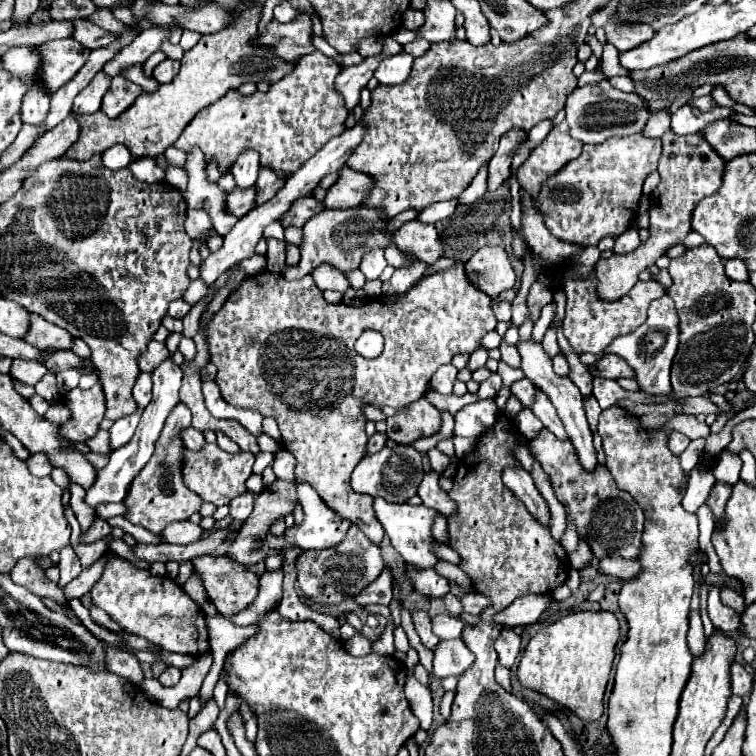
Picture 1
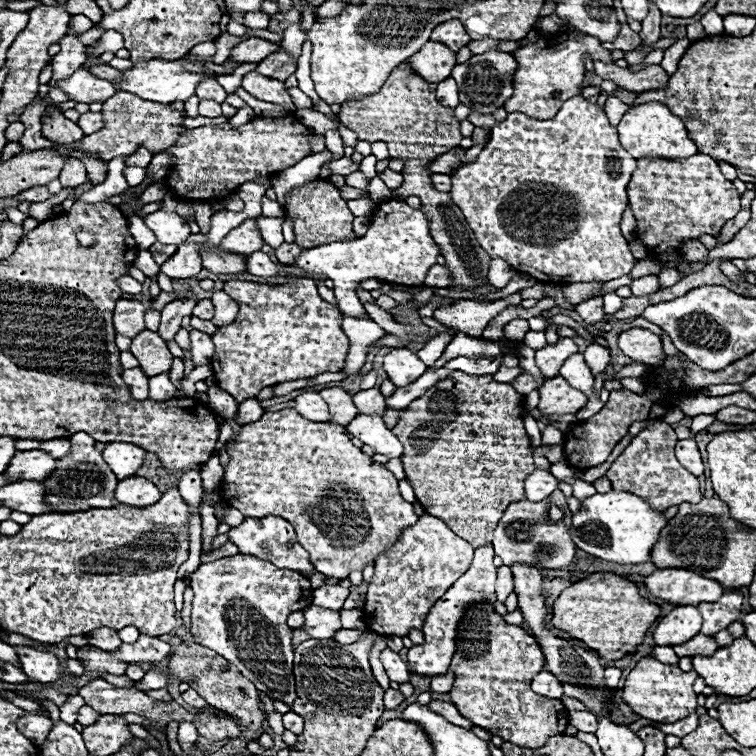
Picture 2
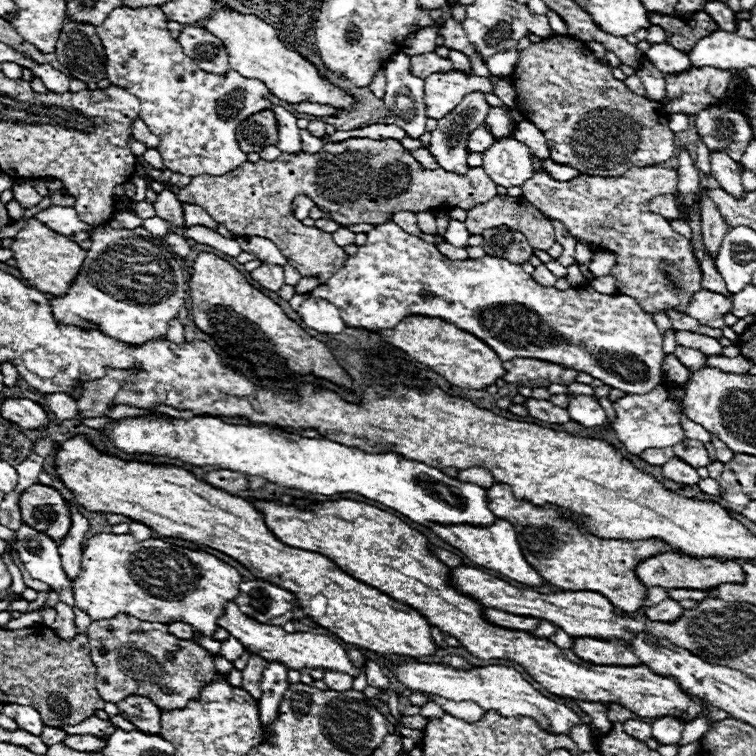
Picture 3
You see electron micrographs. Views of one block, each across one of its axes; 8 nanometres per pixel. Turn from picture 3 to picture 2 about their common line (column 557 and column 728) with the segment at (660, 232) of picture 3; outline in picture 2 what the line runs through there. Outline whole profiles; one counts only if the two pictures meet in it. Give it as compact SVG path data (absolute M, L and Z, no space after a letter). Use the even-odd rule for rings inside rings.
M694 154L682 160L640 158L628 184L628 202L638 220L638 238L654 254L678 250L682 240L694 240L700 234L714 234L740 210L740 194L726 180L708 154Z

